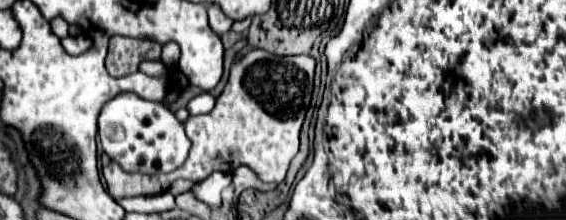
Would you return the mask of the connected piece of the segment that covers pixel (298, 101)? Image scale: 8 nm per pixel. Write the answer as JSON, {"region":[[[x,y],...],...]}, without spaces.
{"region":[[[260,48],[236,58],[230,68],[230,80],[224,92],[216,98],[214,110],[204,116],[190,116],[184,122],[184,130],[192,140],[184,166],[170,174],[148,176],[130,174],[122,170],[120,164],[110,162],[102,170],[110,196],[126,198],[160,194],[178,178],[198,184],[216,170],[230,174],[240,166],[254,170],[262,182],[280,184],[298,152],[298,134],[314,88],[314,68],[316,60],[312,56],[276,56]]]}

